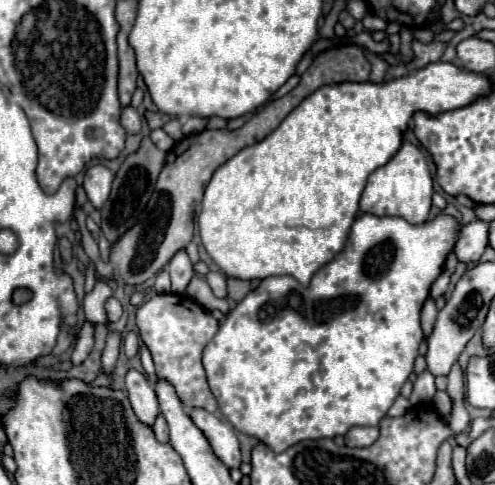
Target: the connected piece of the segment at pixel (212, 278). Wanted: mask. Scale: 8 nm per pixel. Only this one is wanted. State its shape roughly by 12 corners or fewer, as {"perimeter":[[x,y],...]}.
{"perimeter":[[210,271],[206,283],[216,297],[226,297],[226,277]]}

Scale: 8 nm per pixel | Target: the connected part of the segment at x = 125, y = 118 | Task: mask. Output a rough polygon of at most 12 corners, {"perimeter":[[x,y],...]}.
{"perimeter":[[130,105],[122,109],[128,135],[140,133],[140,115]]}

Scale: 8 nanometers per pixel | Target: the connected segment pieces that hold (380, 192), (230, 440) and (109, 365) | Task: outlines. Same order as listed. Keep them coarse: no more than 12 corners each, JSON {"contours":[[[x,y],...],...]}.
{"contours":[[[410,143],[366,183],[360,211],[428,221],[432,177]],[[204,409],[190,417],[228,469],[240,469],[234,427]],[[110,331],[102,365],[106,373],[114,371],[120,341],[118,333]]]}

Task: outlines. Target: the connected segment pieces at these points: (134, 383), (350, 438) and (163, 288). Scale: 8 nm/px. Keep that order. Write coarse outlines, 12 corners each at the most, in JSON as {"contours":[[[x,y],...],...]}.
{"contours":[[[128,371],[126,391],[136,417],[152,427],[160,415],[156,393],[138,371]],[[352,427],[348,447],[368,447],[380,435],[378,427]],[[166,269],[156,275],[155,292],[168,293],[170,275]]]}

